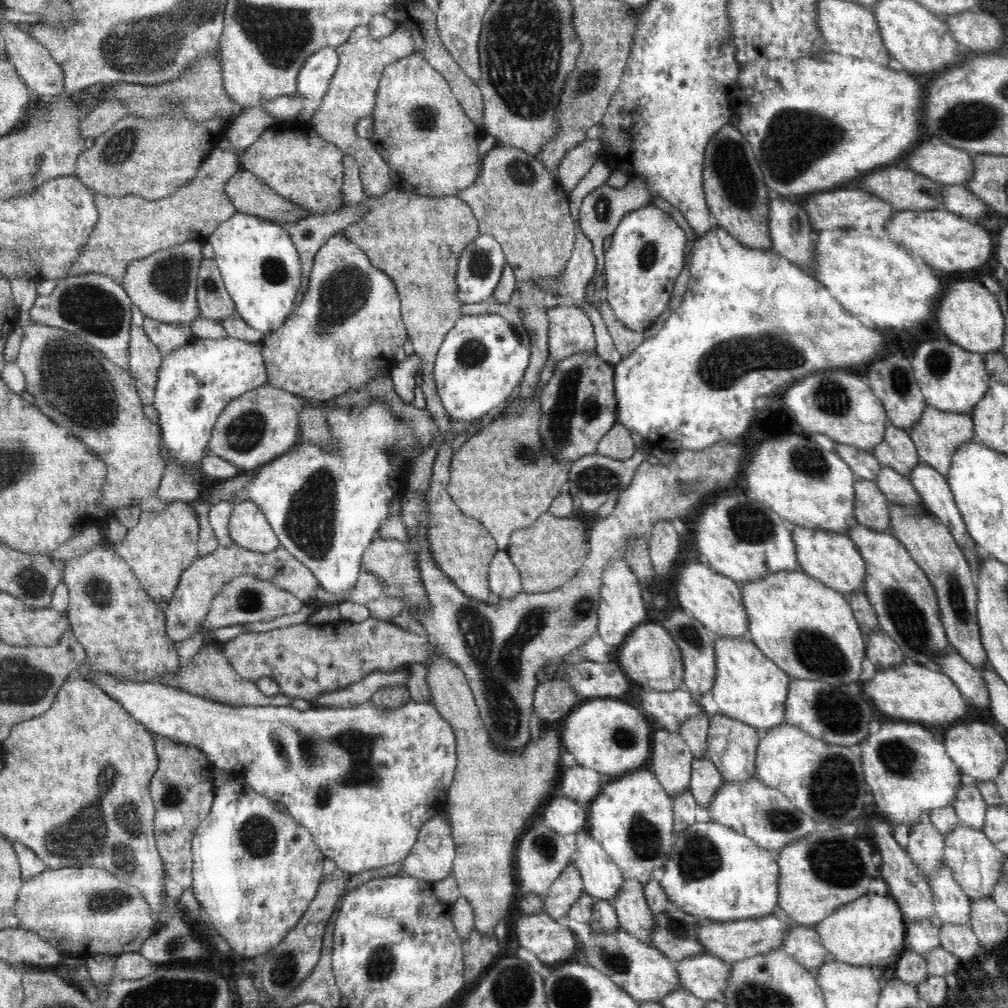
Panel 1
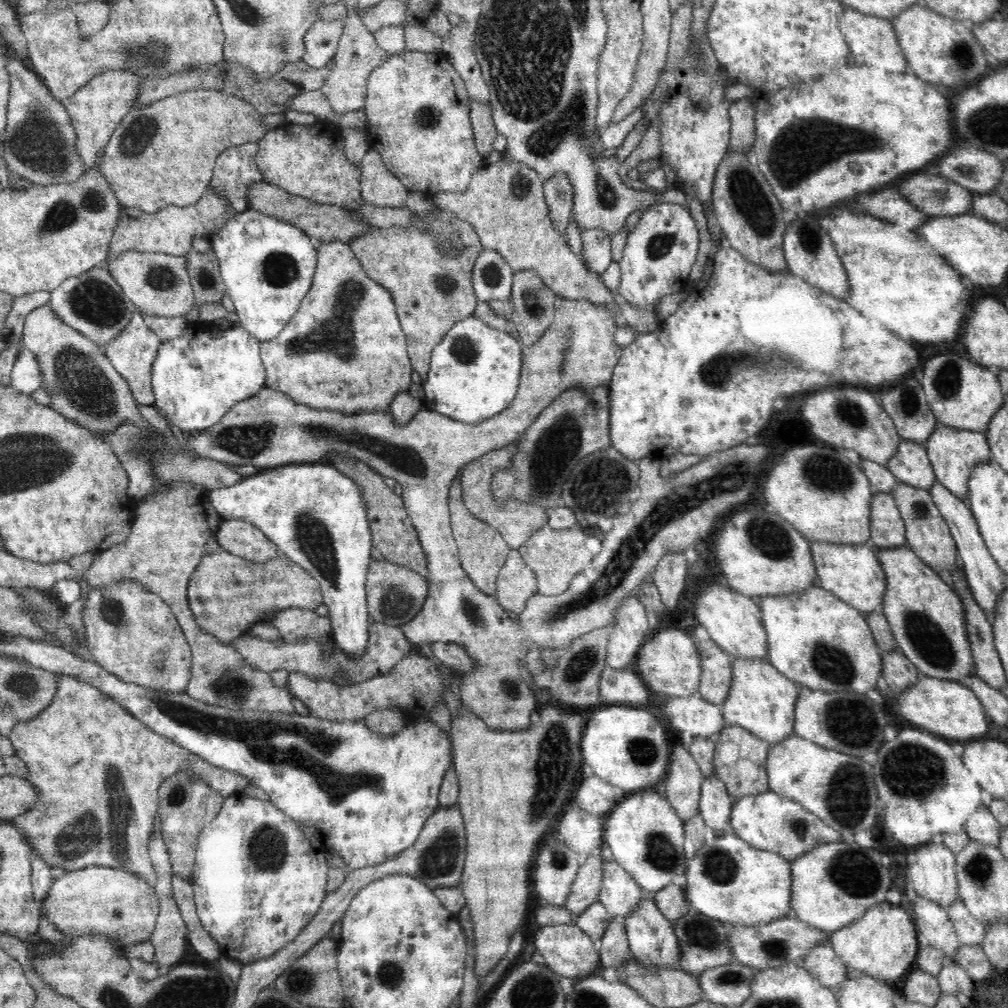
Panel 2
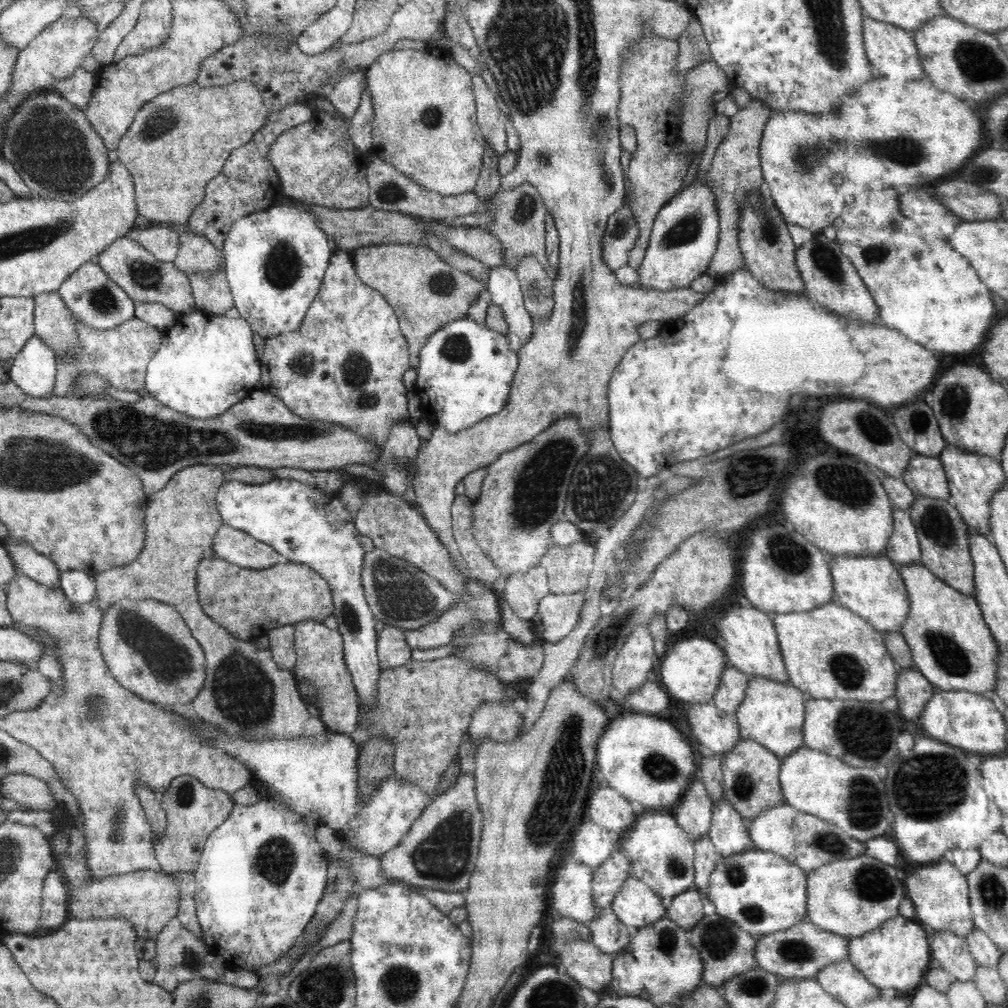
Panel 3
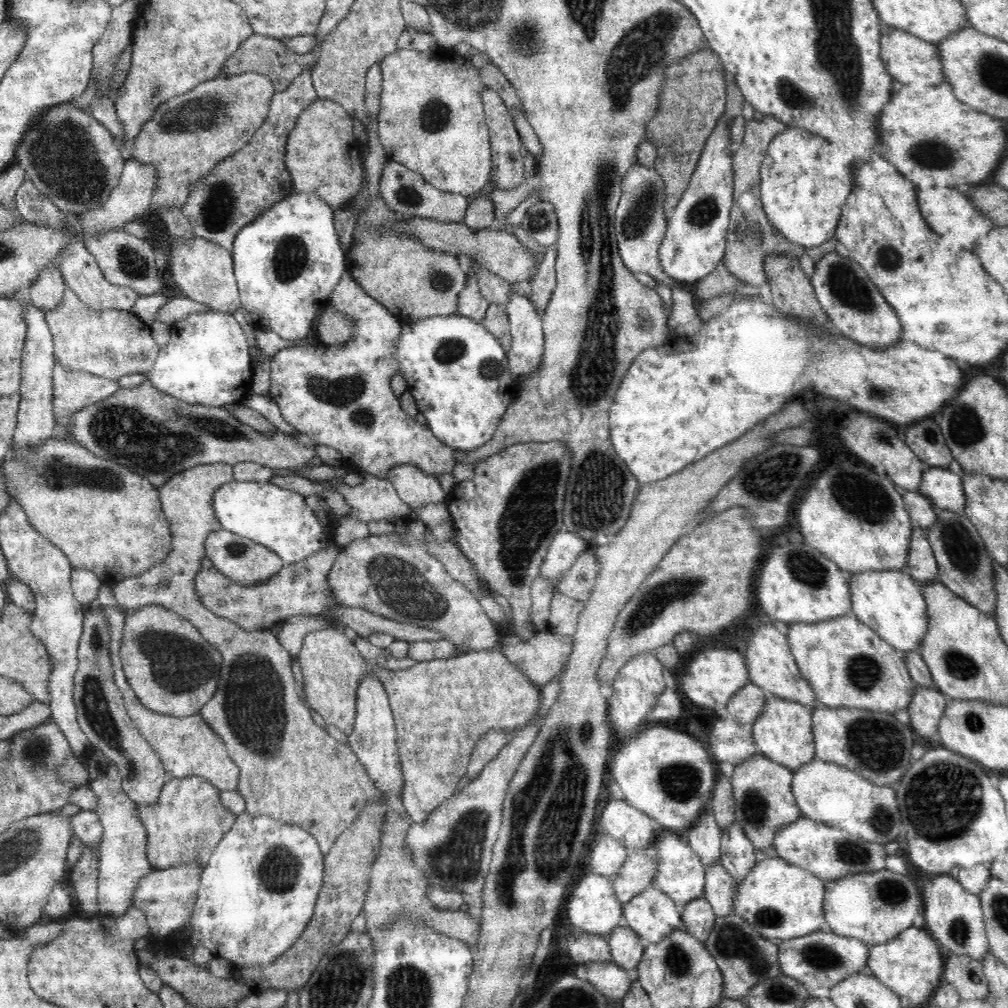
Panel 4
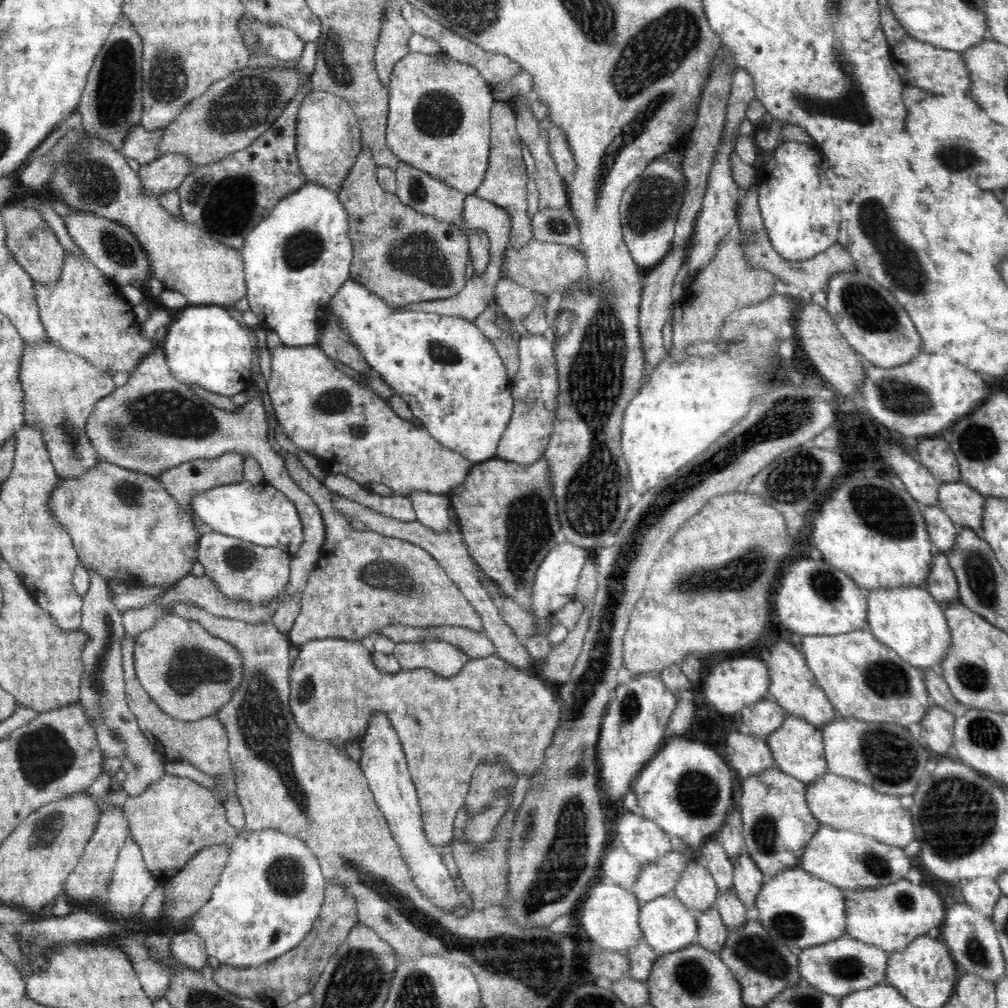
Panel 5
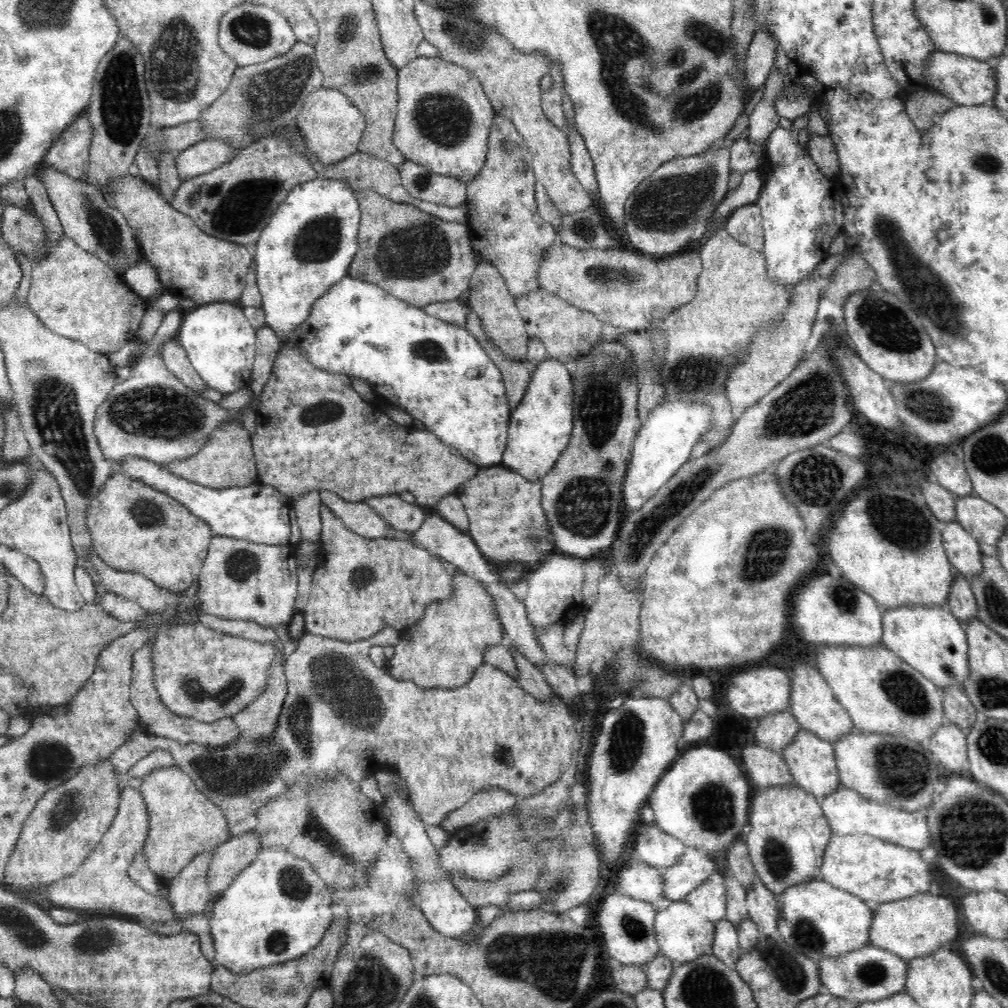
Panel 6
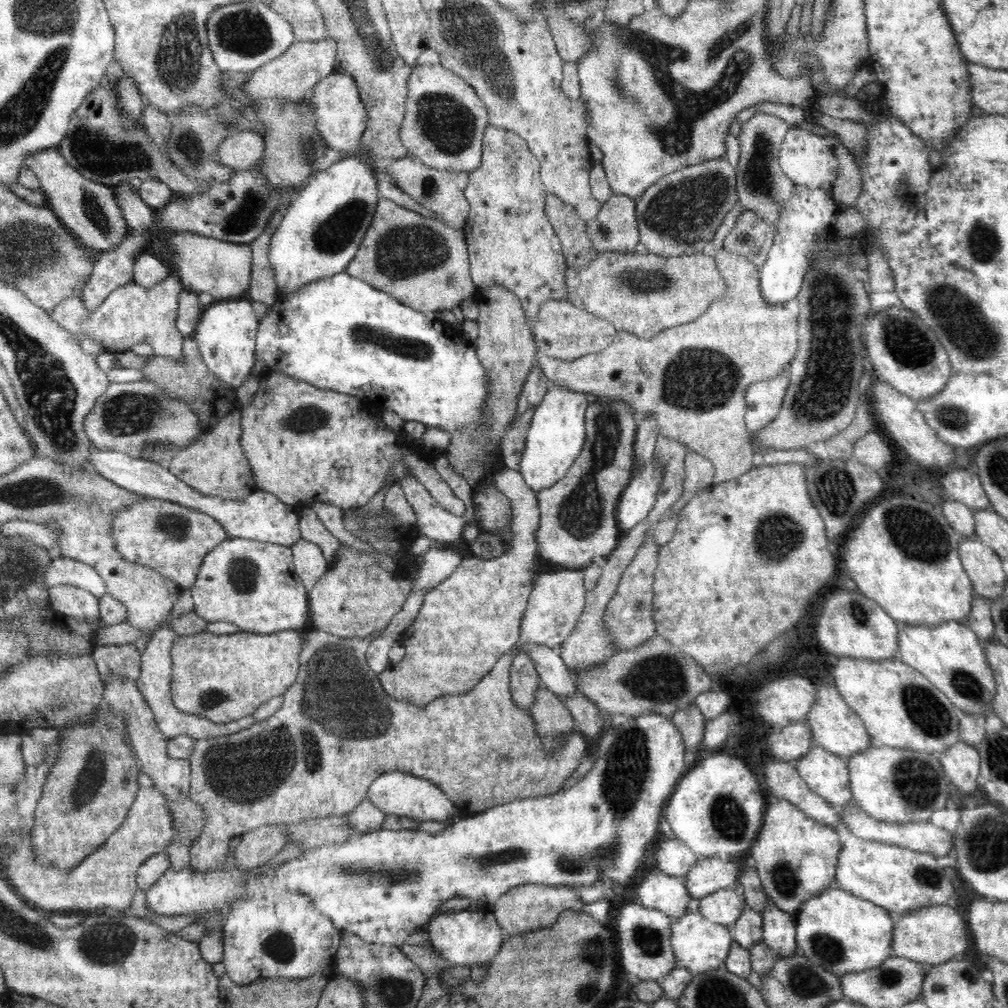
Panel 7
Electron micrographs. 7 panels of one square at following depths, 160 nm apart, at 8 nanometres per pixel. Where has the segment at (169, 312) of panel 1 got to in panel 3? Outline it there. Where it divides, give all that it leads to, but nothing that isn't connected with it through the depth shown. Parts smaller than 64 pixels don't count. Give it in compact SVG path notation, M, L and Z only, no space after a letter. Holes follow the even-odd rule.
M128 235L121 236L109 244L98 255L96 262L135 303L156 302L173 310L178 317L197 311L187 273L178 270L173 262L160 262L150 251L130 239Z

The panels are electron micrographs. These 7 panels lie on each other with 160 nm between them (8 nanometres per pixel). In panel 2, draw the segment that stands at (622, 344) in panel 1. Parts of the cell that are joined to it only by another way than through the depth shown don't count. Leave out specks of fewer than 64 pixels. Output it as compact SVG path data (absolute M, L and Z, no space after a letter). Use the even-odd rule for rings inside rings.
M503 157L496 164L488 163L480 168L464 192L436 193L431 197L442 210L449 210L469 222L483 248L500 253L515 273L534 269L556 297L572 302L588 300L599 306L607 306L617 325L626 324L614 296L600 281L598 274L589 272L566 245L563 236L552 226L543 186L544 182L535 170Z

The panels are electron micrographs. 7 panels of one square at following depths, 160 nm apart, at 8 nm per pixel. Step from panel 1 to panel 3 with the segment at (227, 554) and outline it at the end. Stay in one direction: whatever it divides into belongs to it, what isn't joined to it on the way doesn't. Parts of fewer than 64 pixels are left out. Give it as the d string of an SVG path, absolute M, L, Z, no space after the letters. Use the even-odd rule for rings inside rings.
M216 556L211 560L202 558L197 571L197 593L201 608L208 617L228 630L232 637L248 641L267 635L270 629L294 625L304 620L323 623L328 616L334 615L332 589L328 581L310 566L296 562L286 561L268 569L248 570Z

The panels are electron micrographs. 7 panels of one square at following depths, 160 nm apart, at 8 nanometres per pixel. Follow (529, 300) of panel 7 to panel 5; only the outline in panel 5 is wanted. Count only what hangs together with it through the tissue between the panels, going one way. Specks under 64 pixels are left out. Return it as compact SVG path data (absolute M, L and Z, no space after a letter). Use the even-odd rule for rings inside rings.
M494 101L491 108L491 149L489 165L484 180L472 191L482 200L487 200L509 214L509 241L507 248L522 248L534 239L532 217L528 216L528 198L526 197L527 166L522 156L521 138L517 133L518 118L515 112L502 101Z

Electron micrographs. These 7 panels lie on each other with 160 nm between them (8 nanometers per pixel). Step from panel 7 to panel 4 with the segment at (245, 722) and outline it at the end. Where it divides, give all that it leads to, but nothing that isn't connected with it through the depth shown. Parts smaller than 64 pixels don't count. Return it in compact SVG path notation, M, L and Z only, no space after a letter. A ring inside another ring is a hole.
M103 606L102 611L106 615L108 627L110 627L110 659L112 660L112 669L114 669L114 679L116 685L122 691L124 703L128 717L134 721L138 727L138 733L150 743L150 748L154 749L167 772L169 778L186 778L196 776L210 782L218 790L237 790L238 780L240 780L240 769L236 763L229 757L226 745L219 734L216 734L212 727L204 720L204 717L198 714L192 716L168 716L150 710L140 701L130 683L126 681L124 667L121 662L120 651L124 638L124 622L126 622L124 613L116 606Z

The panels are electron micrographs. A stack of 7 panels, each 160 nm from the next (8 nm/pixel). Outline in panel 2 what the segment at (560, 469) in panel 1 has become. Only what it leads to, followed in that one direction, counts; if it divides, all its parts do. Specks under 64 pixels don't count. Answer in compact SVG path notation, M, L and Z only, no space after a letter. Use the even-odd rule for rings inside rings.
M534 269L514 274L511 300L515 318L536 342L555 320L555 293L546 286ZM510 442L500 450L492 450L492 452L484 454L478 460L472 460L470 464L464 466L460 479L462 498L470 513L476 515L476 518L488 523L488 525L496 527L496 530L500 531L500 534L512 549L519 549L534 532L540 530L549 521L548 510L545 510L539 504L522 504L513 500L508 500L506 504L499 504L492 496L493 476L500 469L507 469L508 465L511 464L512 455L515 455L517 451L516 443Z

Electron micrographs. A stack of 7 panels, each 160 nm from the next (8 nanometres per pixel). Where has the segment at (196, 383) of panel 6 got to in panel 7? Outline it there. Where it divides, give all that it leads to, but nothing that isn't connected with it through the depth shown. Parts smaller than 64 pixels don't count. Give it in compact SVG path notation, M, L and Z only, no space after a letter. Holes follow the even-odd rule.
M170 272L162 282L143 288L130 279L117 287L106 298L106 349L114 354L130 350L135 344L146 342L154 349L155 356L180 362L184 356L183 335L176 327L181 292L184 286L180 277Z

